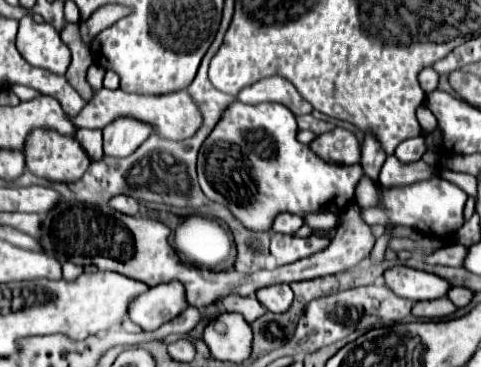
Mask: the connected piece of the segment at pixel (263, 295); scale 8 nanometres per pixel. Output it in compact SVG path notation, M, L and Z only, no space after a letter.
M272 285L272 287L262 287L256 291L258 301L272 313L282 313L288 311L292 301L294 301L294 293L290 289L290 285Z

